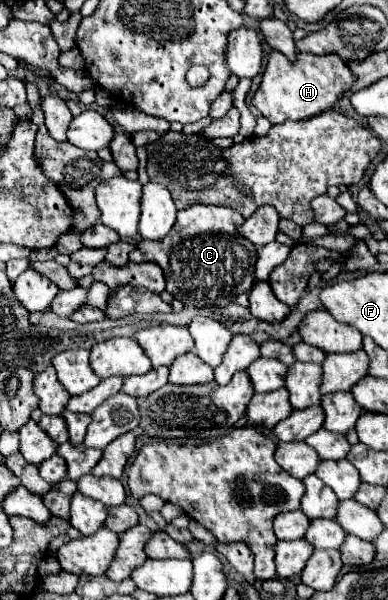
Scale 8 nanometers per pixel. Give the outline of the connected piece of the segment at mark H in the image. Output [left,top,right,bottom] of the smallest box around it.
[252,51,356,123]

